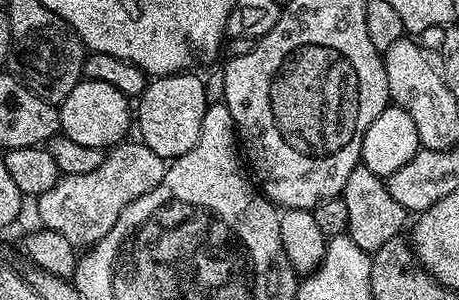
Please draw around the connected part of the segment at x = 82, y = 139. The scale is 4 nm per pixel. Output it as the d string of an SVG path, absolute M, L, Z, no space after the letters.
M83 77L68 96L58 104L59 130L62 135L69 137L69 141L77 141L80 145L93 145L110 149L128 138L127 130L133 127L133 107L129 104L128 96L121 93L121 89L113 89L113 85L105 85L105 81L93 81Z

